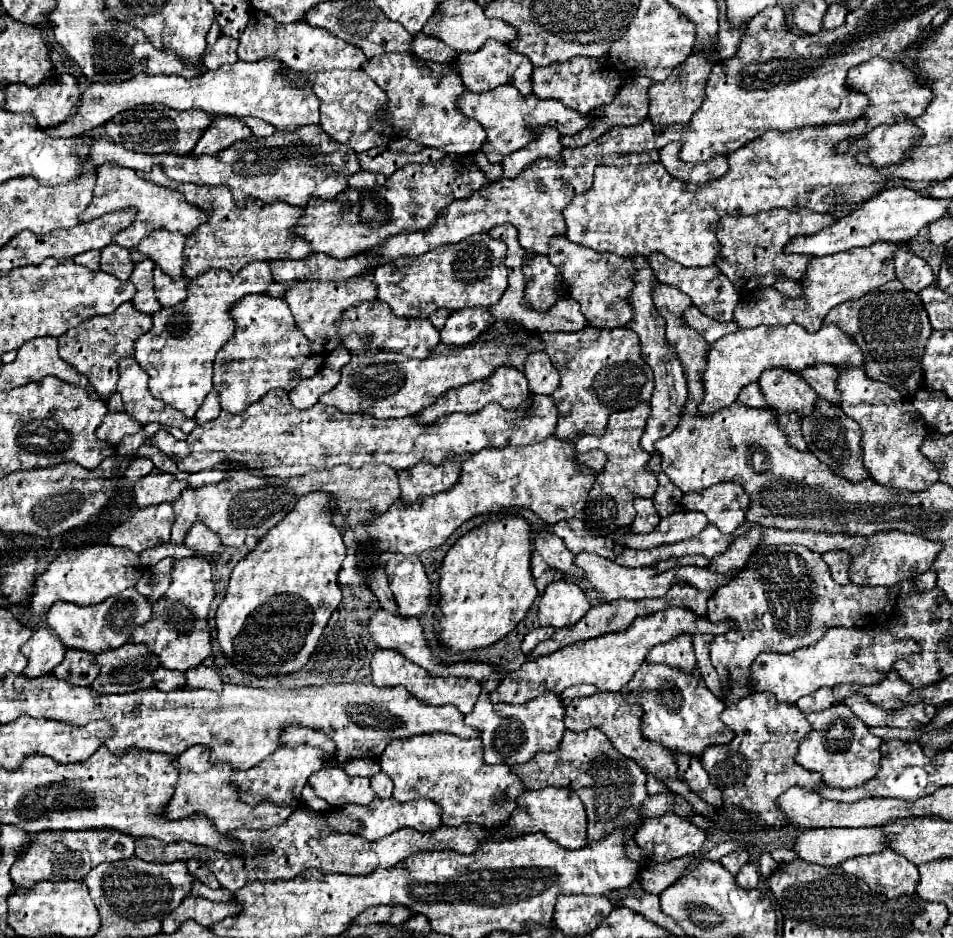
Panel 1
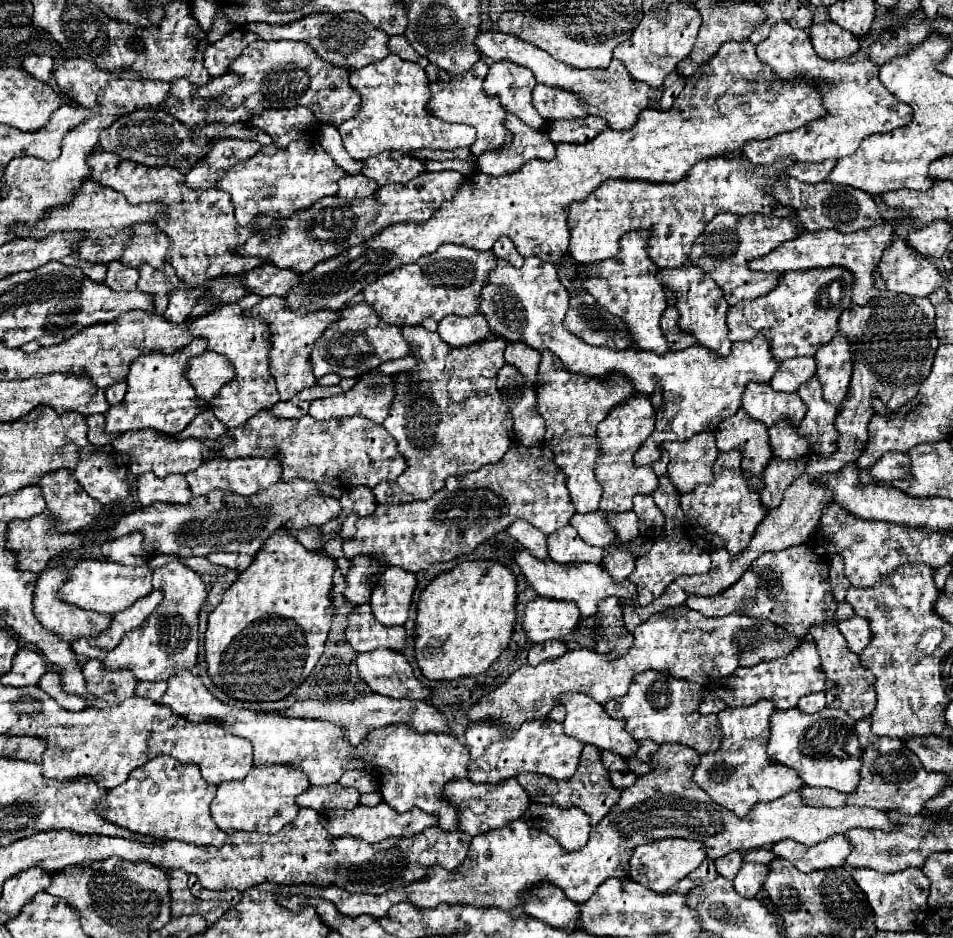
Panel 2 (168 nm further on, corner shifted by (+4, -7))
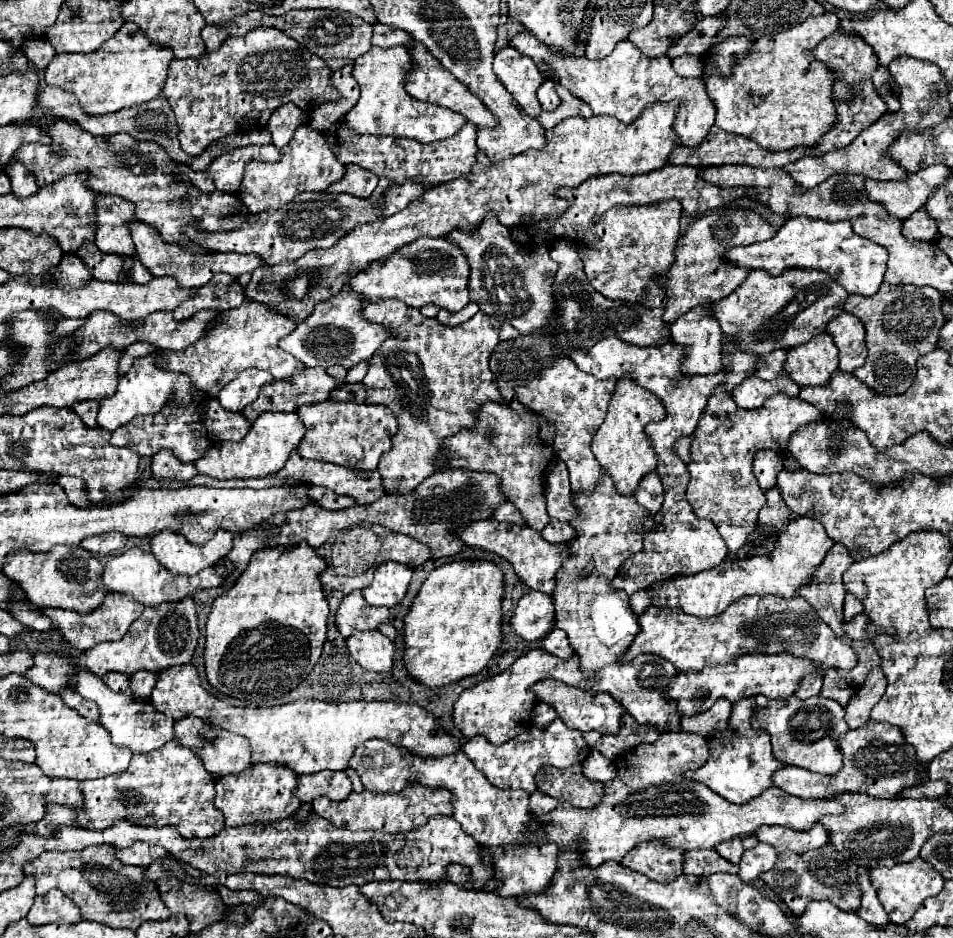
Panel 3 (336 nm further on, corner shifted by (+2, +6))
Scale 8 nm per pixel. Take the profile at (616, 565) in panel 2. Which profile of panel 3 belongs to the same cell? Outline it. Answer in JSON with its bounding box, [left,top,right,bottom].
[552,472,680,732]

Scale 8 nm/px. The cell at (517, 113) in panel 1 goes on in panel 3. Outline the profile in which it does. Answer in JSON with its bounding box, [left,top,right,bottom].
[404,40,496,128]

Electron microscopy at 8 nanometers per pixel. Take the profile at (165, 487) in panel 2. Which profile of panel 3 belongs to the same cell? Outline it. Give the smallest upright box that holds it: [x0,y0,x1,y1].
[152,448,198,482]

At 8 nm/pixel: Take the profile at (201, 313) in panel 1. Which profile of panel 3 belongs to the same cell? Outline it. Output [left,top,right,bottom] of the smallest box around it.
[98,352,196,432]

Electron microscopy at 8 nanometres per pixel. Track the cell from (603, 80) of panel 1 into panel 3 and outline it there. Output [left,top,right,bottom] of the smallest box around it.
[538,80,560,110]

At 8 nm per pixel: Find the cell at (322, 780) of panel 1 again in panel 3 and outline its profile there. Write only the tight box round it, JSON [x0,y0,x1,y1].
[296,772,352,802]

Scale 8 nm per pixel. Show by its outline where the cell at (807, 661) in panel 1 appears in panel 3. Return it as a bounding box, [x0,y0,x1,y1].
[666,654,818,716]

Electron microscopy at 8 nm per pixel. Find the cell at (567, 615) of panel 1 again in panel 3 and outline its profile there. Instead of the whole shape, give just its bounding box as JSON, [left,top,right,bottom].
[510,590,554,642]

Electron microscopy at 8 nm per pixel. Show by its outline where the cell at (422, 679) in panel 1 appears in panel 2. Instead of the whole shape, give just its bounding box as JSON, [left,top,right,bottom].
[356,649,432,701]

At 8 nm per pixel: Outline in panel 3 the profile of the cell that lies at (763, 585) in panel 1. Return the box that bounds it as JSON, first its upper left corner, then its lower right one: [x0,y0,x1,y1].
[650,518,834,616]

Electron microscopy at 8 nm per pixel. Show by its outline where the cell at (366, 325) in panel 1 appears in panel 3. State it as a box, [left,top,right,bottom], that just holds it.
[278,290,390,370]

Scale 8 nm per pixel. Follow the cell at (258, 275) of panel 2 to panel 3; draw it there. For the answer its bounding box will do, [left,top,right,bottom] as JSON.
[130,220,264,288]

